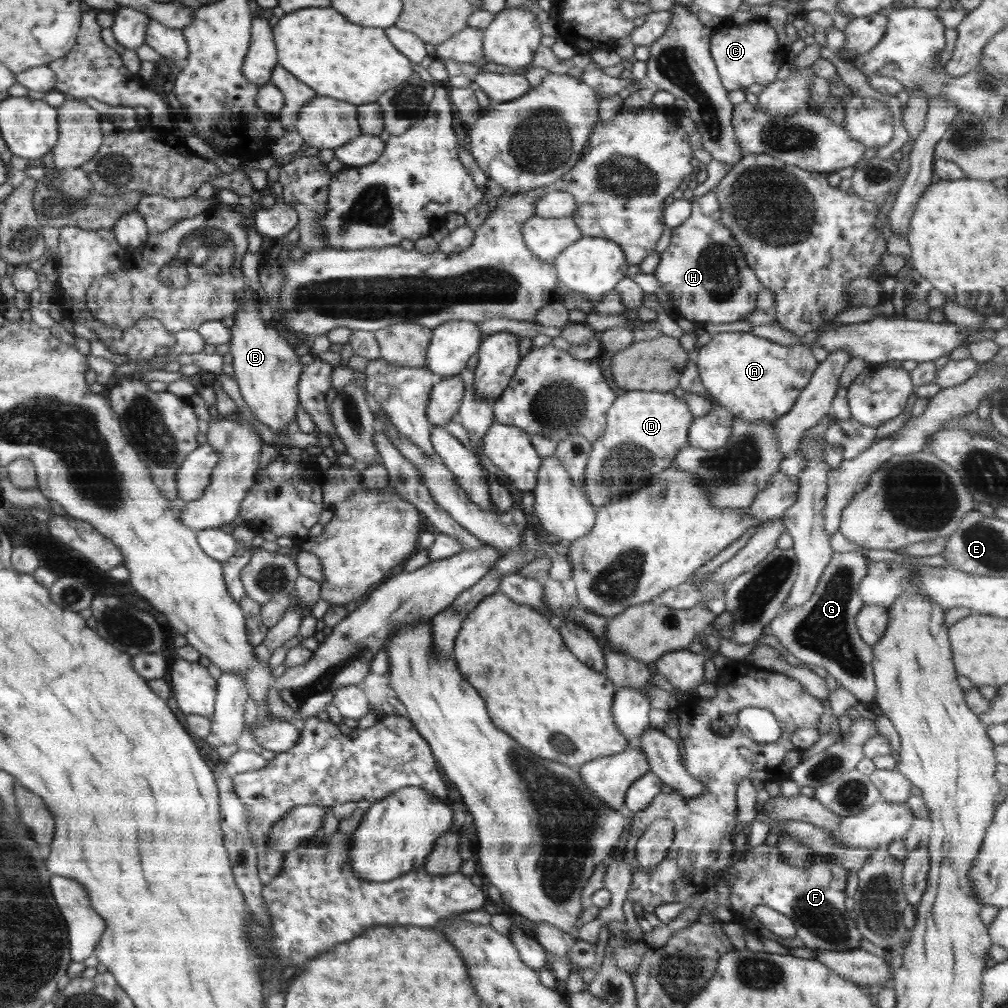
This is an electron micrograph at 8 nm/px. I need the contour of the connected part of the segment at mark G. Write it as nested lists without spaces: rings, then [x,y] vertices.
[[[833,552],[810,600],[800,607],[783,609],[769,628],[788,652],[806,666],[833,676],[838,685],[854,694],[857,702],[872,703],[876,694],[872,647],[861,639],[855,625],[856,615],[863,607],[858,590],[866,572],[868,562],[862,552]]]

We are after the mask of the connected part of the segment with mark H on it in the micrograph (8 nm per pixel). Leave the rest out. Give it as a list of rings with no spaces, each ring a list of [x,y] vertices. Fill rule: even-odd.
[[[714,190],[693,197],[690,216],[671,233],[670,244],[659,254],[660,263],[653,273],[671,297],[669,304],[695,323],[716,326],[721,322],[746,320],[746,315],[756,310],[756,299],[764,288],[748,267],[730,229],[722,224]]]

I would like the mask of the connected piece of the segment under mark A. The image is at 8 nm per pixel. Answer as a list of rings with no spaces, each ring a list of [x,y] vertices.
[[[724,332],[714,336],[709,344],[699,349],[696,358],[700,380],[710,392],[712,401],[726,408],[733,417],[750,424],[774,424],[793,410],[818,364],[820,361],[816,360],[808,345],[799,342],[781,346],[742,332]]]

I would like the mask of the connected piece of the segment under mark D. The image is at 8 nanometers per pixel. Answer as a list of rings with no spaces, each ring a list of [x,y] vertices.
[[[644,390],[626,391],[618,396],[606,414],[606,429],[591,443],[591,451],[584,469],[583,493],[597,511],[600,506],[614,502],[636,492],[649,484],[653,475],[671,466],[678,451],[688,443],[688,431],[694,421],[686,402],[669,392],[654,392]]]

